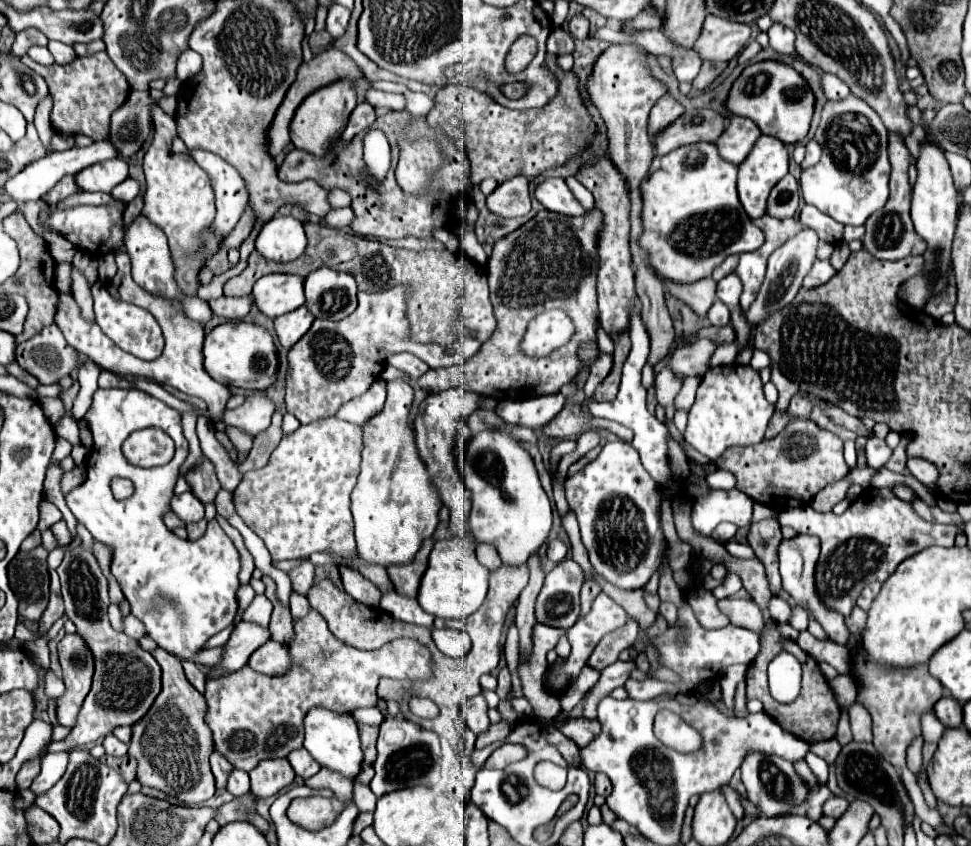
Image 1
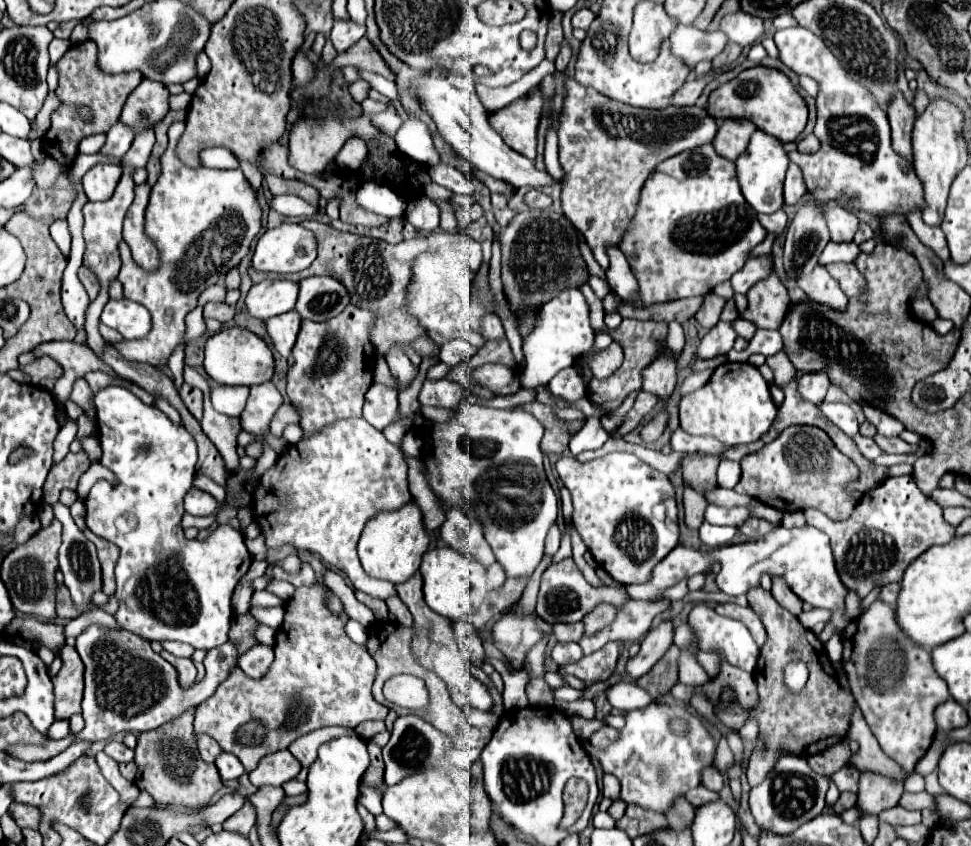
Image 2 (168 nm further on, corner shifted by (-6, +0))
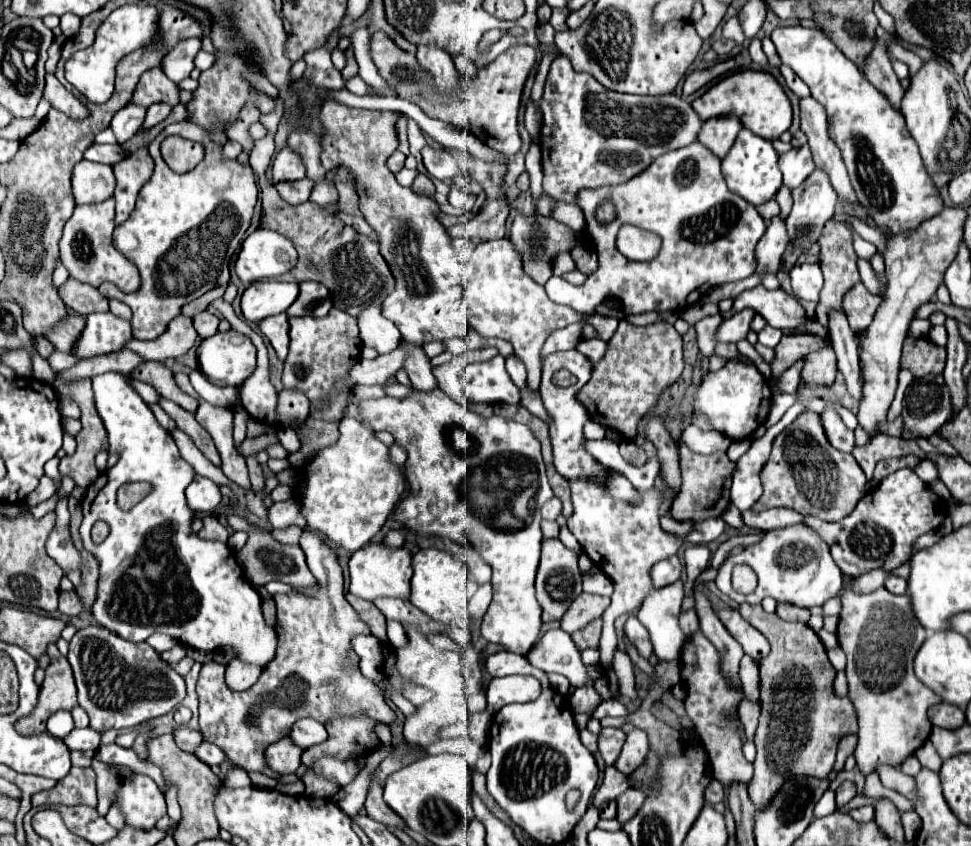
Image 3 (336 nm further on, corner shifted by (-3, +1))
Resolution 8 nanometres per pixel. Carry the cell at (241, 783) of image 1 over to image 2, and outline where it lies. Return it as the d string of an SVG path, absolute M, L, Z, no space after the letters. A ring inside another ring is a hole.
M222 751L216 757L214 765L218 767L218 773L222 779L238 779L244 773L244 767L240 765L240 761L232 753L226 753L226 751Z

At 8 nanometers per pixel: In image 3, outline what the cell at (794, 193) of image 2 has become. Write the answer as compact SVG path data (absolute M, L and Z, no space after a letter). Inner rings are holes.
M809 146L793 148L791 152L781 154L779 168L783 172L783 186L787 186L789 190L799 188L803 184L803 180L809 178L809 172L813 172L813 168L815 168Z

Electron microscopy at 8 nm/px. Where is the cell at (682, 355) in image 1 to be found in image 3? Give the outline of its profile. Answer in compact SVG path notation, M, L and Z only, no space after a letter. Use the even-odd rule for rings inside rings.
M741 310L737 314L733 314L731 318L723 320L721 326L717 328L715 332L715 340L721 344L721 342L739 342L747 336L749 332L749 324L753 320L755 312L753 310Z

